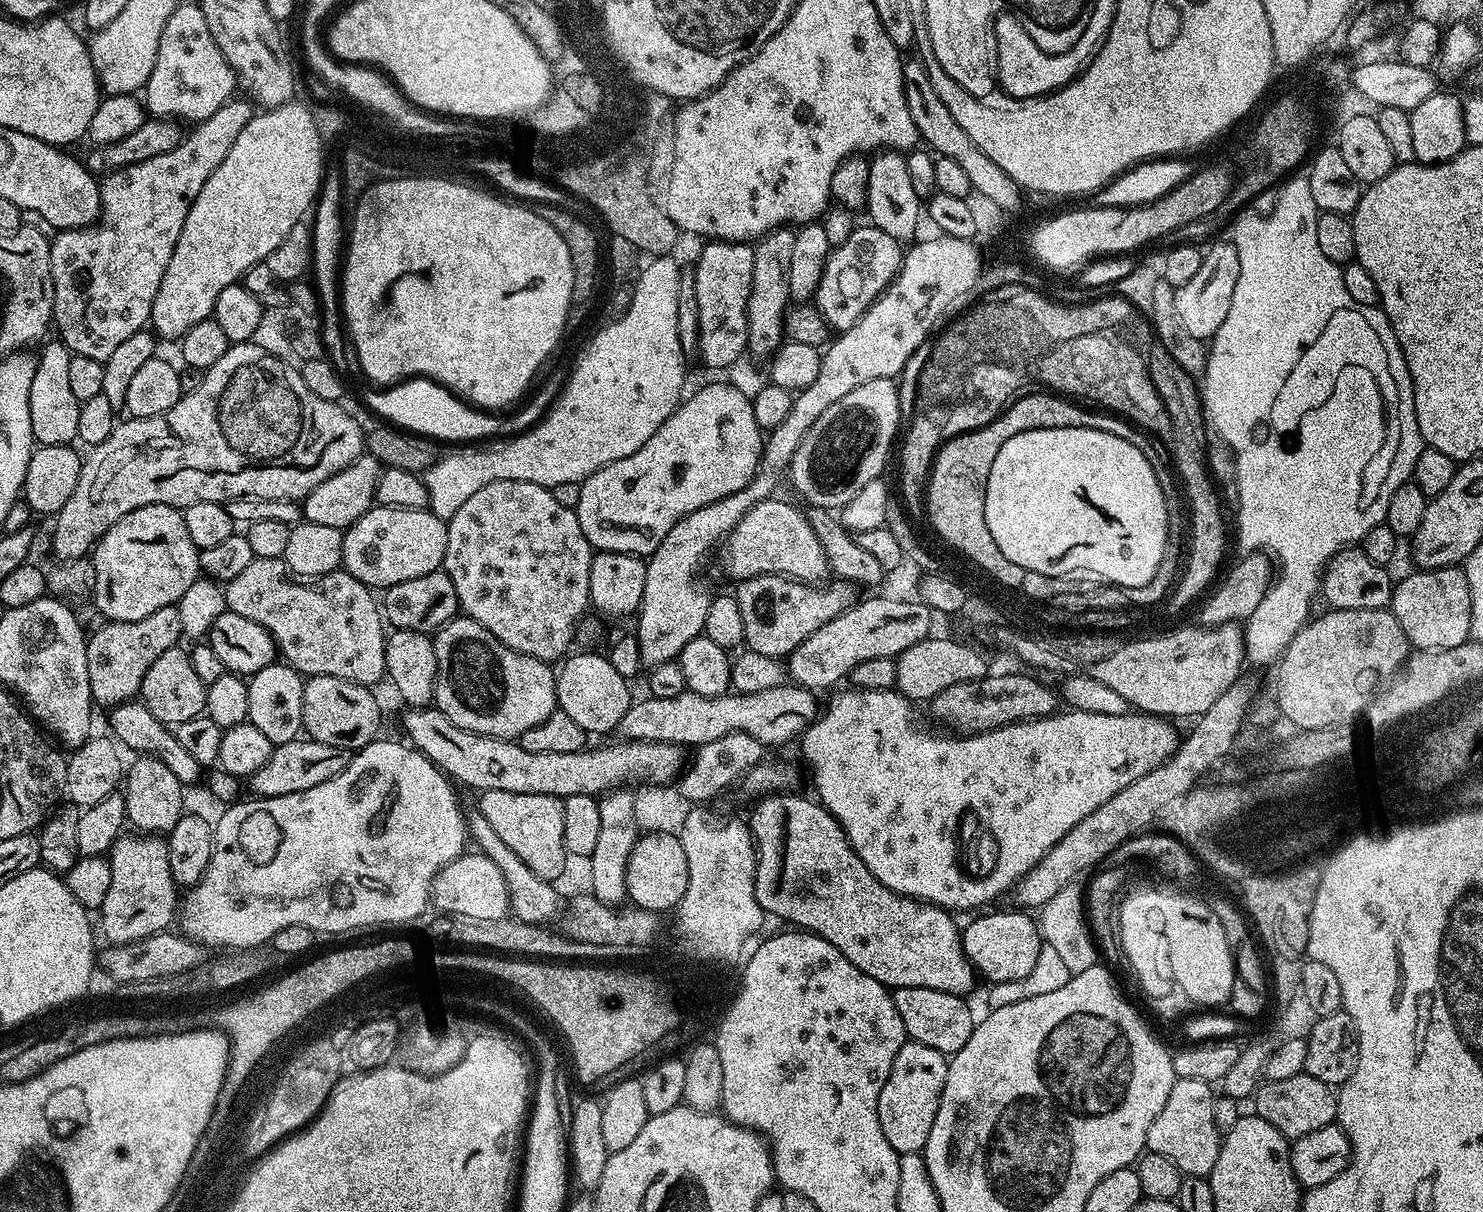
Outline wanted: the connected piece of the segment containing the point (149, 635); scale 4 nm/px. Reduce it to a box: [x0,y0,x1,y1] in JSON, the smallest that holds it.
[87,606,184,706]

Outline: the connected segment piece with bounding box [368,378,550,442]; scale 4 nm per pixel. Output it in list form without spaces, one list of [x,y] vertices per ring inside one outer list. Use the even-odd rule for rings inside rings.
[[[409,378],[393,387],[391,391],[380,390],[377,396],[372,396],[368,404],[372,408],[380,408],[385,416],[385,421],[391,422],[401,430],[407,430],[412,434],[419,434],[425,438],[436,438],[439,434],[444,440],[456,440],[452,442],[480,442],[485,438],[492,438],[501,428],[504,434],[519,434],[532,427],[543,417],[550,404],[550,396],[540,392],[517,416],[504,420],[500,424],[499,415],[489,414],[453,394],[449,389],[439,385],[435,380],[423,378]]]

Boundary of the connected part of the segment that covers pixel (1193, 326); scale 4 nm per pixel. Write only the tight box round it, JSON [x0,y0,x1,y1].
[1174,242,1238,341]

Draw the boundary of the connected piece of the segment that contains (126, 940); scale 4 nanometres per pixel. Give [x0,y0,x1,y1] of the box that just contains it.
[98,834,178,945]

